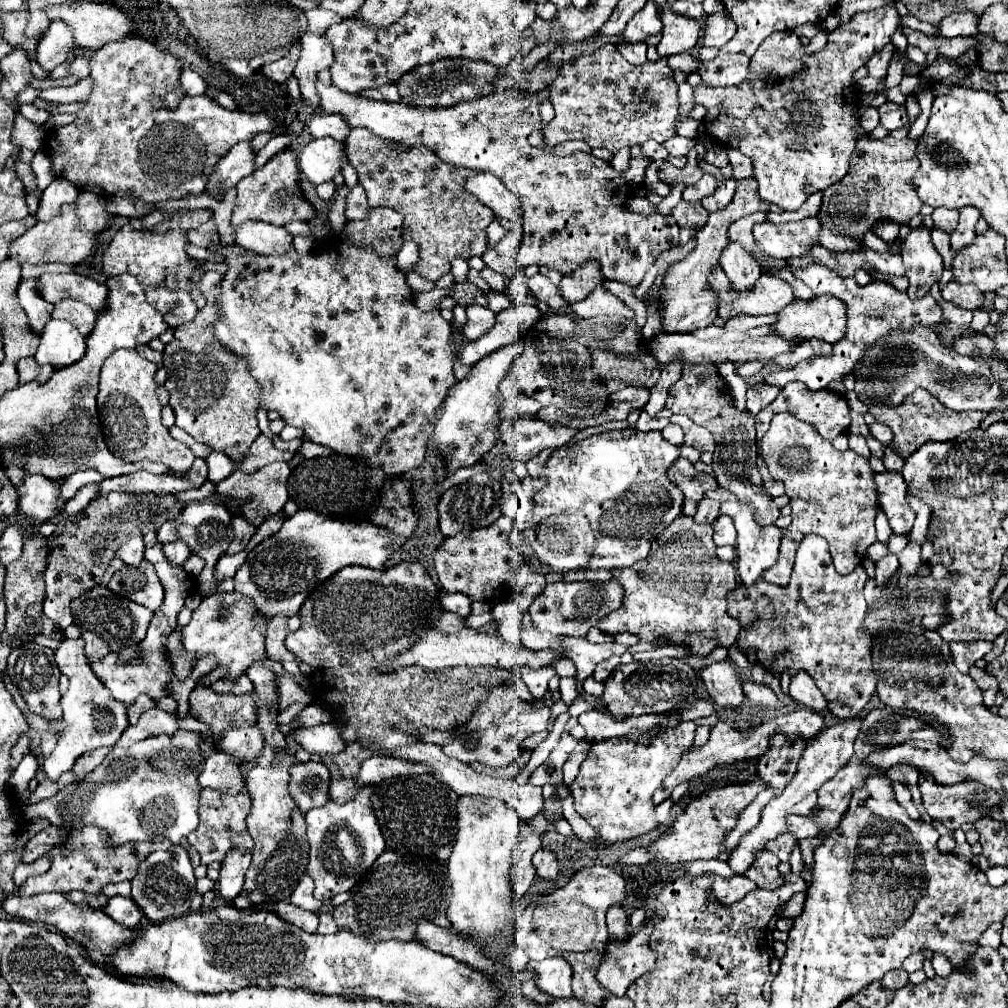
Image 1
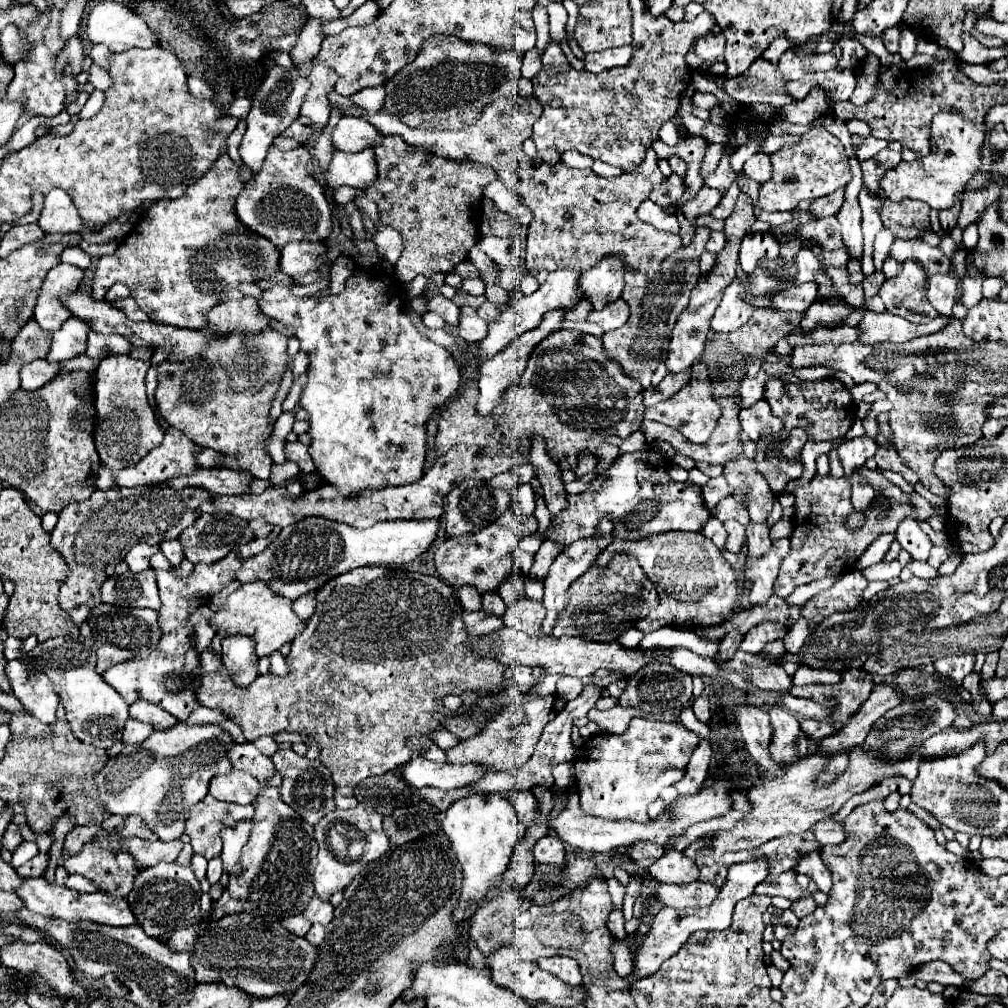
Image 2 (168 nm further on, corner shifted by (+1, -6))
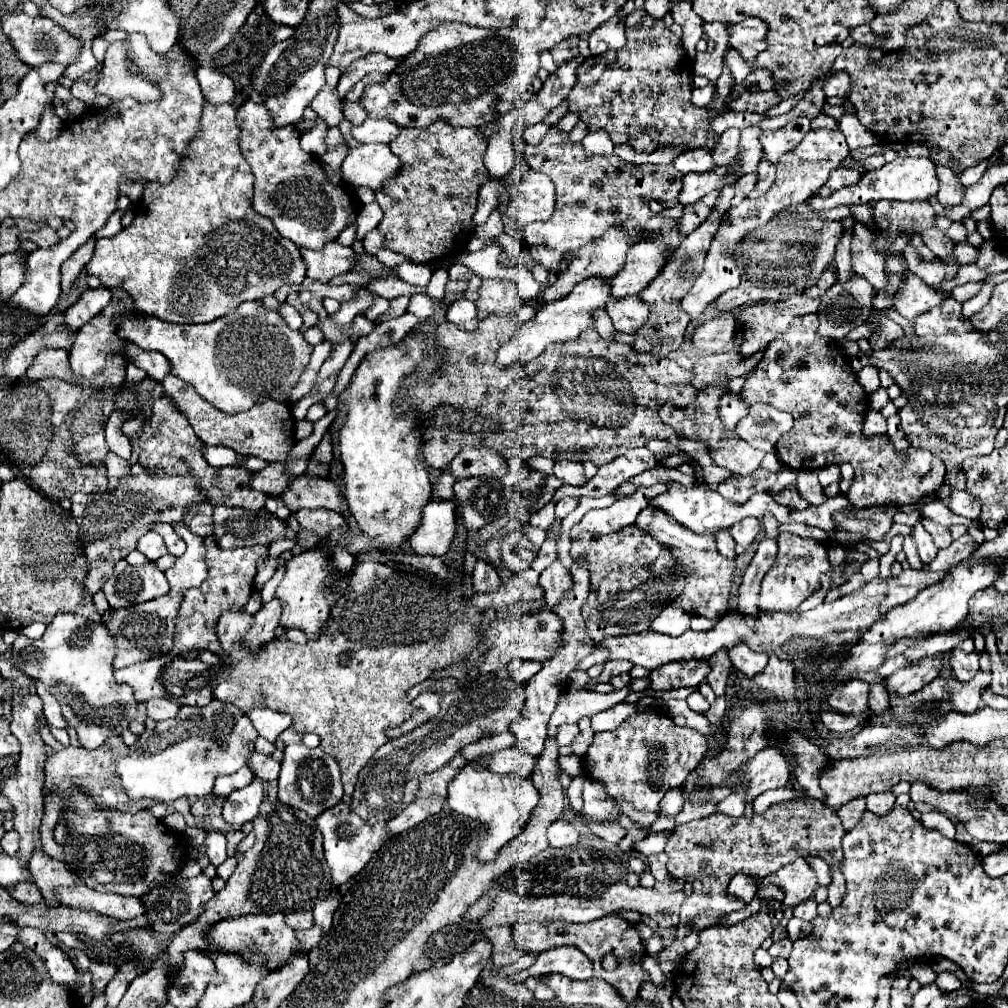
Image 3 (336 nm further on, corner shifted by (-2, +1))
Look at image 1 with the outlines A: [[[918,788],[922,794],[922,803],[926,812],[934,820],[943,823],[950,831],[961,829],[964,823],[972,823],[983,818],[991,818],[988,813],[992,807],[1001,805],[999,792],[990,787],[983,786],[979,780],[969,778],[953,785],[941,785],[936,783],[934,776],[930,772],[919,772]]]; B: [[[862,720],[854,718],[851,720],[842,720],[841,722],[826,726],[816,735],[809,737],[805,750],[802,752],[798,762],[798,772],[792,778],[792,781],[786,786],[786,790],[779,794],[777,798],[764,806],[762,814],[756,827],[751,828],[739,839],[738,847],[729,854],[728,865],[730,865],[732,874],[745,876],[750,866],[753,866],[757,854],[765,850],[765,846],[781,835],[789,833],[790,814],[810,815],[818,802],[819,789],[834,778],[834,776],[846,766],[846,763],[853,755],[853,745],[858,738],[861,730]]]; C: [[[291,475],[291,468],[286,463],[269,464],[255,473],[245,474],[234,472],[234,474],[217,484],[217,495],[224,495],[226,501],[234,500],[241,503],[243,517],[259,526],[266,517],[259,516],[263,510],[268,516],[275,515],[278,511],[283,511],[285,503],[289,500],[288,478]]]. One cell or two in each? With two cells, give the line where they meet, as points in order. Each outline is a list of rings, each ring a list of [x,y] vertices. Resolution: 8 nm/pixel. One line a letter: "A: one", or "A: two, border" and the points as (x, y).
A: one
B: one
C: one

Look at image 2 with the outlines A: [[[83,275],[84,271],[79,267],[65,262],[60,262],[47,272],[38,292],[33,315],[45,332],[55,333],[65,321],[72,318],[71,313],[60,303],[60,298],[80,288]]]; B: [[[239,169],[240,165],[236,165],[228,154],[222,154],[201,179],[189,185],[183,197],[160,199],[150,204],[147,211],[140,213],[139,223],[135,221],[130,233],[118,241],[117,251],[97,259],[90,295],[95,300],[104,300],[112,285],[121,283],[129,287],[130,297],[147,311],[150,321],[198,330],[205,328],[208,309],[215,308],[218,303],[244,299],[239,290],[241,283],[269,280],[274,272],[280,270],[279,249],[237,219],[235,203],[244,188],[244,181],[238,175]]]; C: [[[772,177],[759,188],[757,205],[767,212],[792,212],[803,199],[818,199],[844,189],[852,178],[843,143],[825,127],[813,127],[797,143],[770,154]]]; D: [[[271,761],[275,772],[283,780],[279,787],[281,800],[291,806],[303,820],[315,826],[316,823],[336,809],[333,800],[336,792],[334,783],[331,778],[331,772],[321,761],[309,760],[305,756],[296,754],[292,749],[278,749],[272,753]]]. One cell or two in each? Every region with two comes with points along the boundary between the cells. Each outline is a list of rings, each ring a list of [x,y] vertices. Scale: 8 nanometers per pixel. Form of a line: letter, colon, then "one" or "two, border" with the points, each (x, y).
A: one
B: one
C: one
D: one

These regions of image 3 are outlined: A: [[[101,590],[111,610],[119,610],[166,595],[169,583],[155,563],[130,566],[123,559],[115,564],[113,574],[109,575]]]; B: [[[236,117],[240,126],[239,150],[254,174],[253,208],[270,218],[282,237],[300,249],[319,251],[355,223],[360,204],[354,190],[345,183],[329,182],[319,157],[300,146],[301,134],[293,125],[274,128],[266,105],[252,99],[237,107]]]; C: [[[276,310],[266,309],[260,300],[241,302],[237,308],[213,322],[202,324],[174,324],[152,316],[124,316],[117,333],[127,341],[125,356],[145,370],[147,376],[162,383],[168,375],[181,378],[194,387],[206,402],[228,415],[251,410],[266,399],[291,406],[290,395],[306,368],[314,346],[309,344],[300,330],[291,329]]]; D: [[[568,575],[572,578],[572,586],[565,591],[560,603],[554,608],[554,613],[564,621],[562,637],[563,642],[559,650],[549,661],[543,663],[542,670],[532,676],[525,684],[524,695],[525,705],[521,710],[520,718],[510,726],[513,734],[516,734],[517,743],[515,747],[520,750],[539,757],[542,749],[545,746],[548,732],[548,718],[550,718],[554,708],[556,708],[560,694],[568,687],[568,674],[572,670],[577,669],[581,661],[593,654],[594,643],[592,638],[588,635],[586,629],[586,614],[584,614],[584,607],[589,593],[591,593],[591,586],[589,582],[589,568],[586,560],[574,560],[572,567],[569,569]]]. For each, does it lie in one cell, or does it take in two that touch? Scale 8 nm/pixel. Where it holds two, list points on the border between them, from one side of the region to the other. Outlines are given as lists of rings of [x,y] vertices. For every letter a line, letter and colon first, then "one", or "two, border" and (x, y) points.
A: one
B: one
C: two, border (127, 343), (133, 343), (143, 349), (159, 351), (171, 366), (172, 374)
D: one

